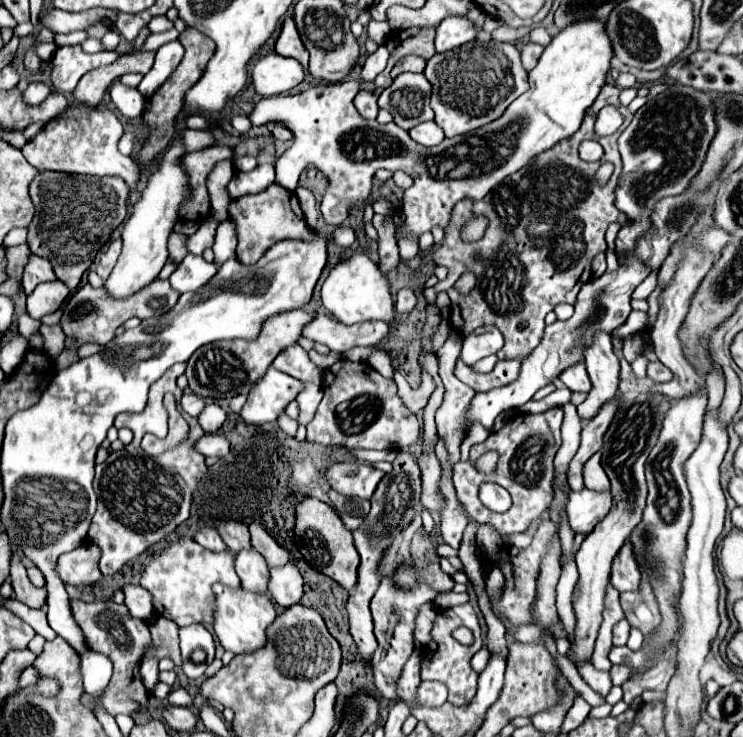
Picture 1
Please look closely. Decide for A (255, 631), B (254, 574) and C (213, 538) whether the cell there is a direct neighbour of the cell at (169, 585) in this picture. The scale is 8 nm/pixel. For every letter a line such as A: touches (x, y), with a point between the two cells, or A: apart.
A: touches (214, 596)
B: touches (236, 572)
C: touches (207, 549)

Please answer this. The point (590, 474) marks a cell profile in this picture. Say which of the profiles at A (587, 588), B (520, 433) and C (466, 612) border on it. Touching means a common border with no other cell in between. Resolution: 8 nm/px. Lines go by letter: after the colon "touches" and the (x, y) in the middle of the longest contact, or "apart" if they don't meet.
A: touches (604, 470)
B: apart
C: apart

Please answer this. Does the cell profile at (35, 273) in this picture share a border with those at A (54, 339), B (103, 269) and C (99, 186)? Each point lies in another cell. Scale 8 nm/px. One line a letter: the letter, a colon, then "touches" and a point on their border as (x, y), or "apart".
A: apart
B: apart
C: touches (49, 262)

